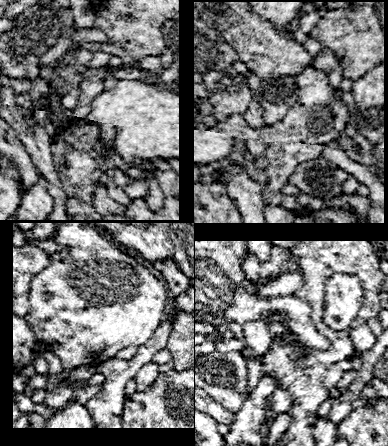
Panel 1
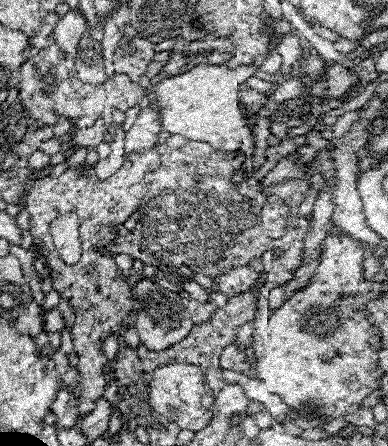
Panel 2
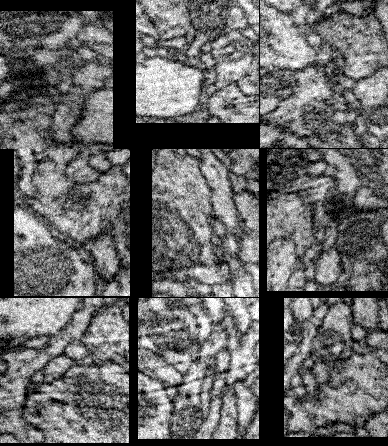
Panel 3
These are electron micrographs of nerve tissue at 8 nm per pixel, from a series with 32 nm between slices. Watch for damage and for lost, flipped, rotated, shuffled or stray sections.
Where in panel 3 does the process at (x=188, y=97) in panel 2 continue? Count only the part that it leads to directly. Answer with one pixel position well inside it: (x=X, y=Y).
(x=161, y=90)

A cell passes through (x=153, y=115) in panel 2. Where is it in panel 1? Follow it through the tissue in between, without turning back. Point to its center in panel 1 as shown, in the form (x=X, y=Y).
(x=248, y=195)

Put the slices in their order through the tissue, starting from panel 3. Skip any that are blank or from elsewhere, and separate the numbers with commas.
3, 1, 2

